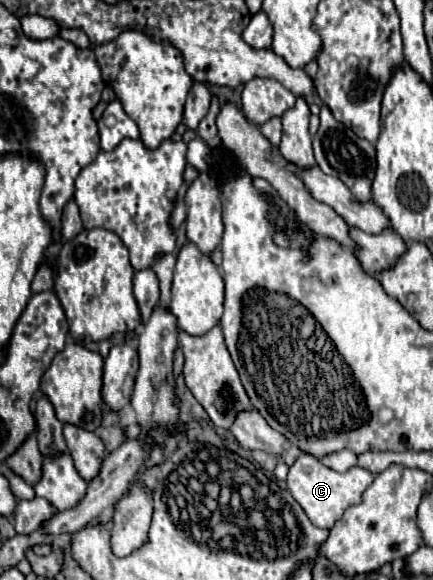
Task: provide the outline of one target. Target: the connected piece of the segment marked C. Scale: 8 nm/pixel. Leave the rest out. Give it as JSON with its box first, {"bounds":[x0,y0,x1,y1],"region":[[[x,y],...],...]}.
{"bounds":[287,454,373,528],"region":[[[301,454],[295,464],[289,468],[289,476],[287,476],[287,486],[289,492],[293,494],[293,498],[301,504],[301,508],[305,510],[305,514],[309,516],[309,520],[319,526],[319,528],[331,528],[349,506],[355,506],[361,502],[361,494],[365,492],[365,488],[373,482],[373,474],[365,468],[351,468],[347,472],[335,472],[331,468],[327,468],[325,464],[321,464],[317,458],[309,456],[309,454]]]}

